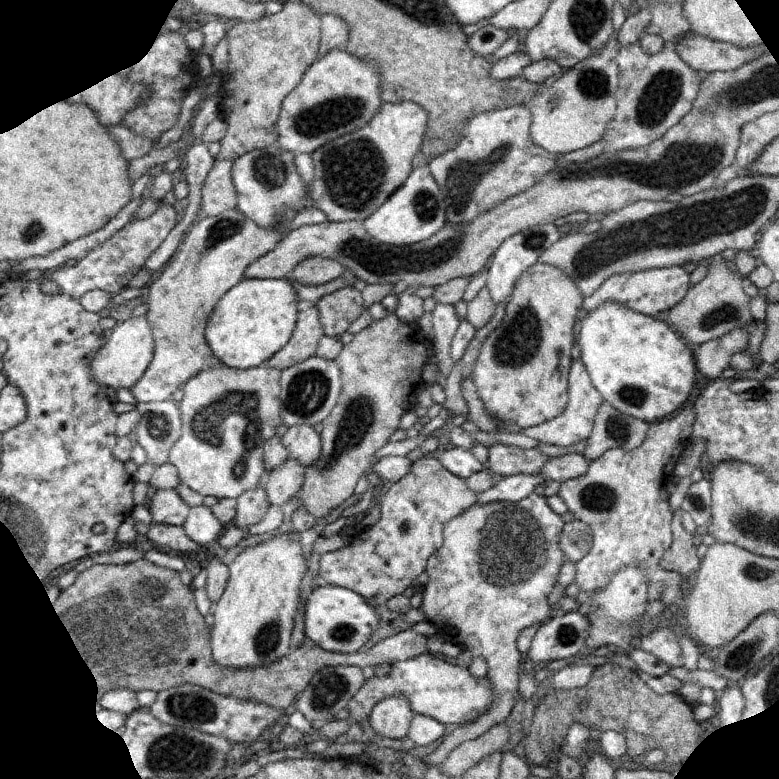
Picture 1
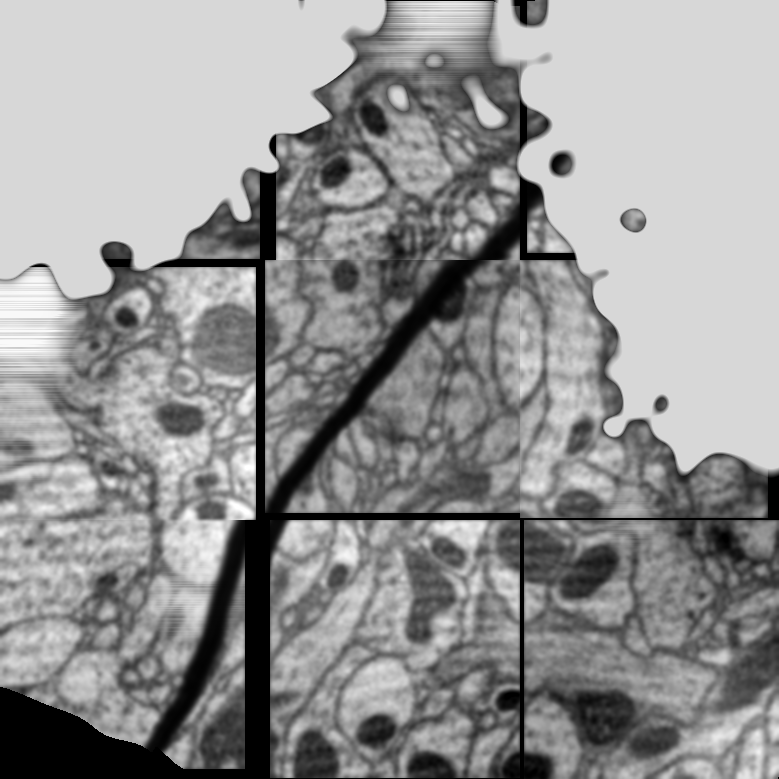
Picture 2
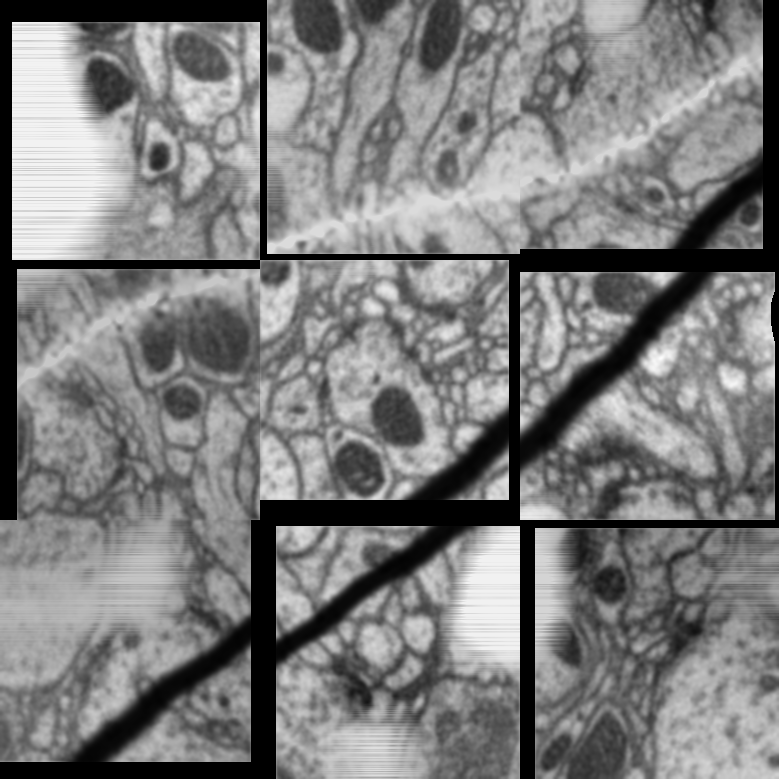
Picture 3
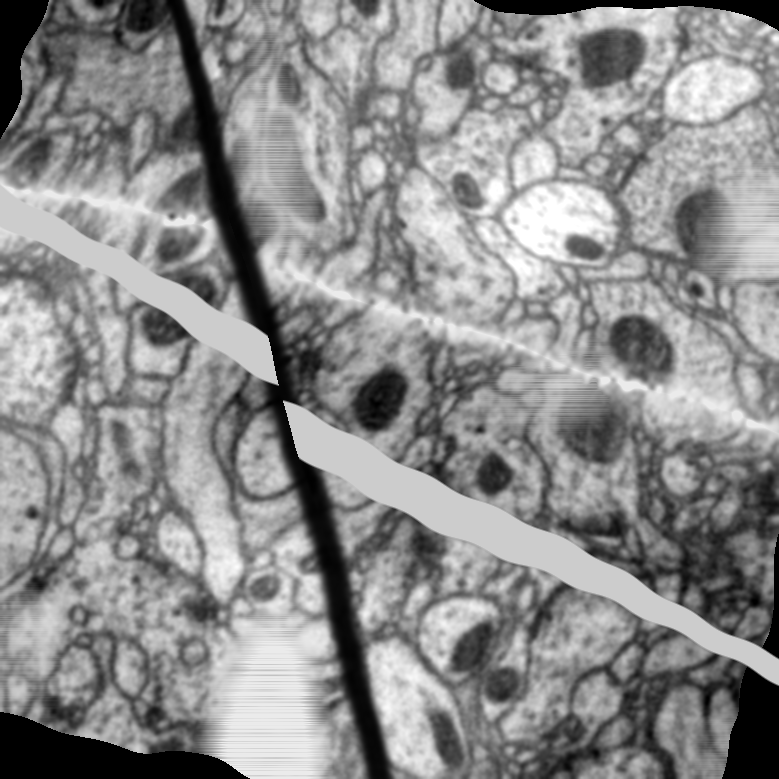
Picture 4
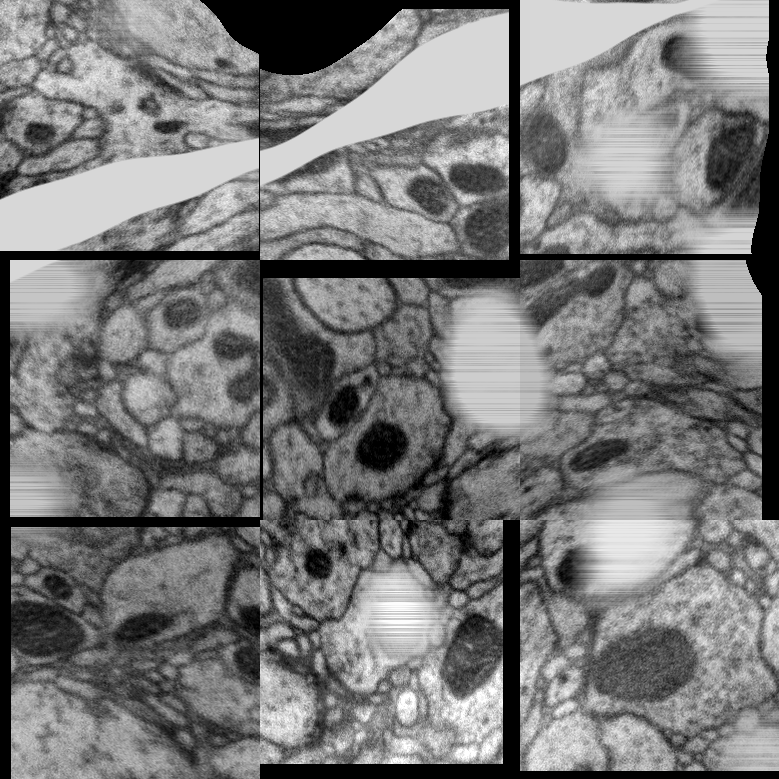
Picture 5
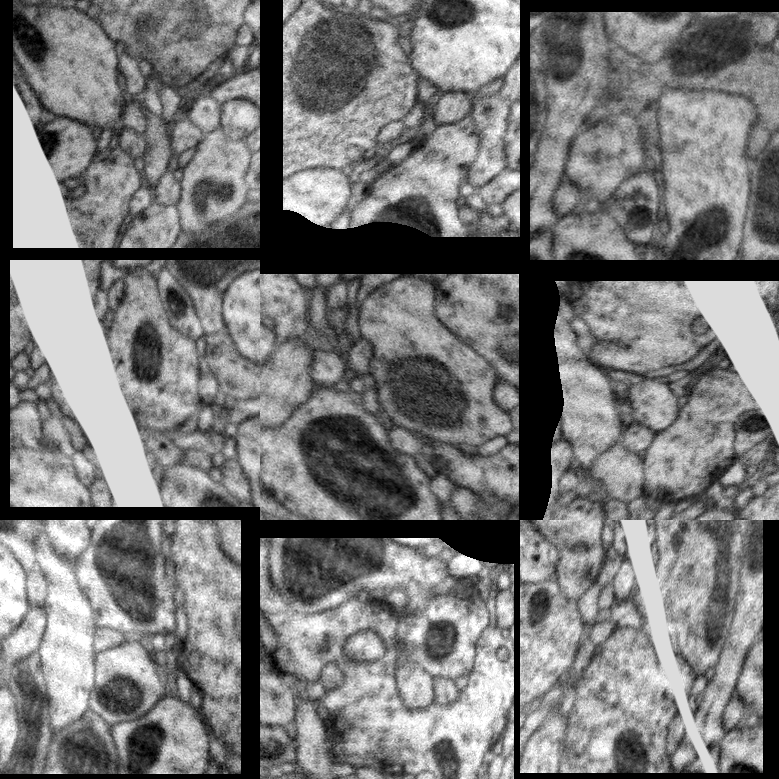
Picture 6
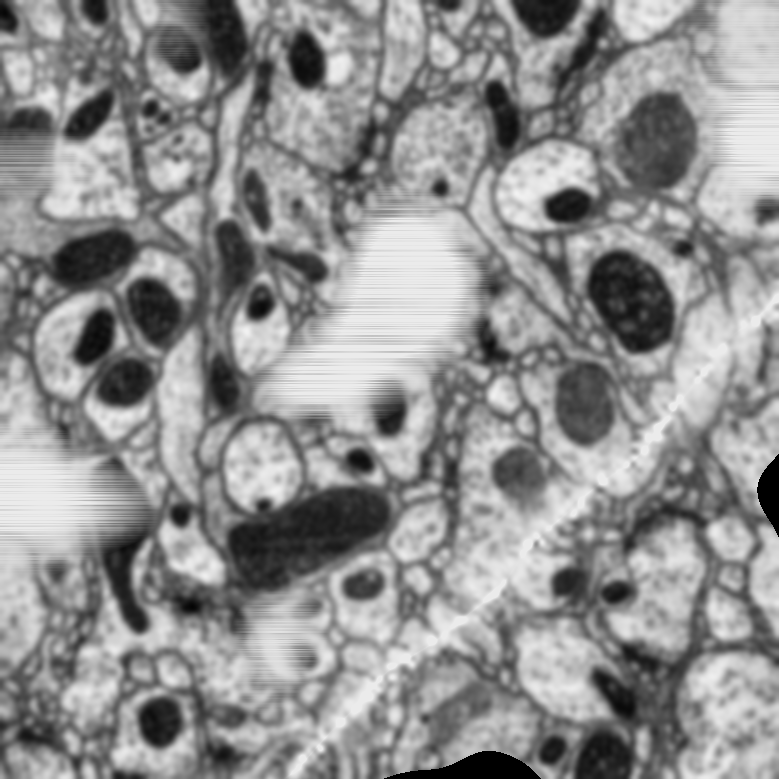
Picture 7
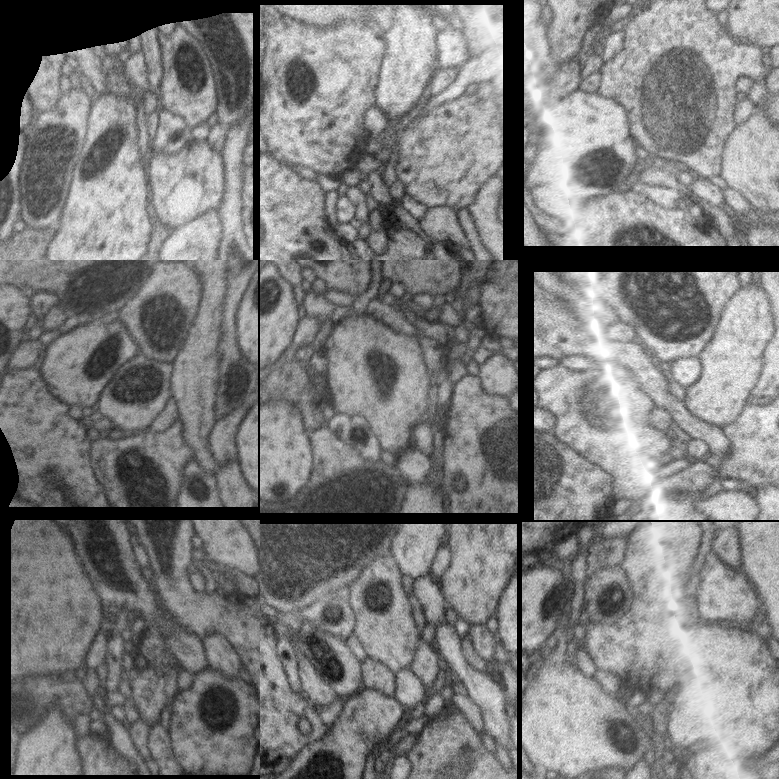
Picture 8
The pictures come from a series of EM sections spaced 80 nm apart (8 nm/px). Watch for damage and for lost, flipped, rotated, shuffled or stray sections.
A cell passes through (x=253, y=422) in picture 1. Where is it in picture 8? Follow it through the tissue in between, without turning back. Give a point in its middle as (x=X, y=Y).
(x=385, y=626)

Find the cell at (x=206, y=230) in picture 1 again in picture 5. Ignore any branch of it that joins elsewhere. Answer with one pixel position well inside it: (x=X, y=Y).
(x=403, y=232)

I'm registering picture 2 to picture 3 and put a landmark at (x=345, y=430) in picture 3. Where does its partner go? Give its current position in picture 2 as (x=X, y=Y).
(x=438, y=336)

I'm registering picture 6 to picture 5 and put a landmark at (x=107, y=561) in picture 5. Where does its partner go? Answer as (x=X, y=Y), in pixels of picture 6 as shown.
(x=114, y=31)

